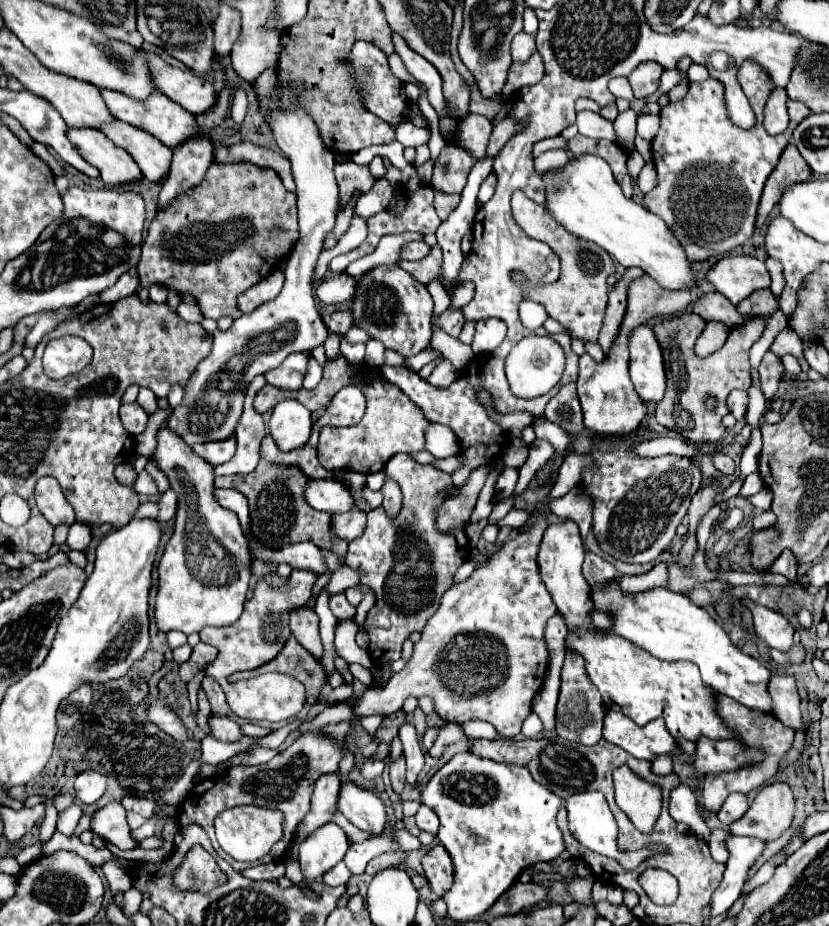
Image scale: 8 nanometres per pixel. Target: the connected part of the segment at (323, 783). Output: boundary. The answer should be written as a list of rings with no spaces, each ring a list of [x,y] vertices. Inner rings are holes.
[[[334,773],[318,777],[316,787],[314,787],[314,795],[312,795],[312,811],[308,813],[308,817],[304,817],[300,821],[300,825],[296,829],[296,835],[290,841],[290,845],[286,849],[286,857],[282,859],[282,863],[296,861],[300,841],[304,841],[304,837],[308,837],[320,825],[330,821],[330,813],[336,809],[336,791],[338,791],[338,787],[340,787],[340,779]]]

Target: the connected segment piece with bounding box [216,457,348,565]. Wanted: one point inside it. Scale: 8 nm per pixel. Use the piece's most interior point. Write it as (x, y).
(280, 514)

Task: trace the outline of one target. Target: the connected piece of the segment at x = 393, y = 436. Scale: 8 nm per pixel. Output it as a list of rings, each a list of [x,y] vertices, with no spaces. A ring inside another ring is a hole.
[[[376,377],[364,387],[366,393],[366,413],[364,419],[354,427],[330,427],[320,430],[318,461],[324,469],[346,469],[360,473],[382,471],[390,457],[396,453],[416,453],[426,449],[426,429],[430,421],[424,417],[422,409],[408,401],[408,395],[396,387],[380,381]]]

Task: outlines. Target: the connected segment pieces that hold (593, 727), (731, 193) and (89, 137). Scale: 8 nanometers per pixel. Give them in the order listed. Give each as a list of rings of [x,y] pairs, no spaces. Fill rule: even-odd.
[[[566,653],[566,661],[562,667],[562,685],[560,685],[560,699],[556,709],[556,733],[562,739],[576,741],[580,745],[592,747],[602,739],[602,719],[604,719],[604,703],[596,687],[588,681],[584,673],[584,659],[576,653]]]
[[[746,61],[738,71],[738,83],[756,115],[752,129],[734,125],[726,109],[724,85],[710,77],[700,83],[690,83],[684,99],[662,107],[660,131],[652,139],[658,185],[644,195],[644,205],[672,229],[690,263],[730,253],[752,237],[764,181],[776,167],[782,149],[790,143],[792,129],[810,113],[802,103],[788,101],[790,125],[784,133],[772,137],[762,125],[762,109],[774,81],[760,65]]]
[[[68,127],[68,139],[88,163],[100,169],[100,177],[106,185],[120,185],[142,177],[136,161],[102,131],[92,127]]]

